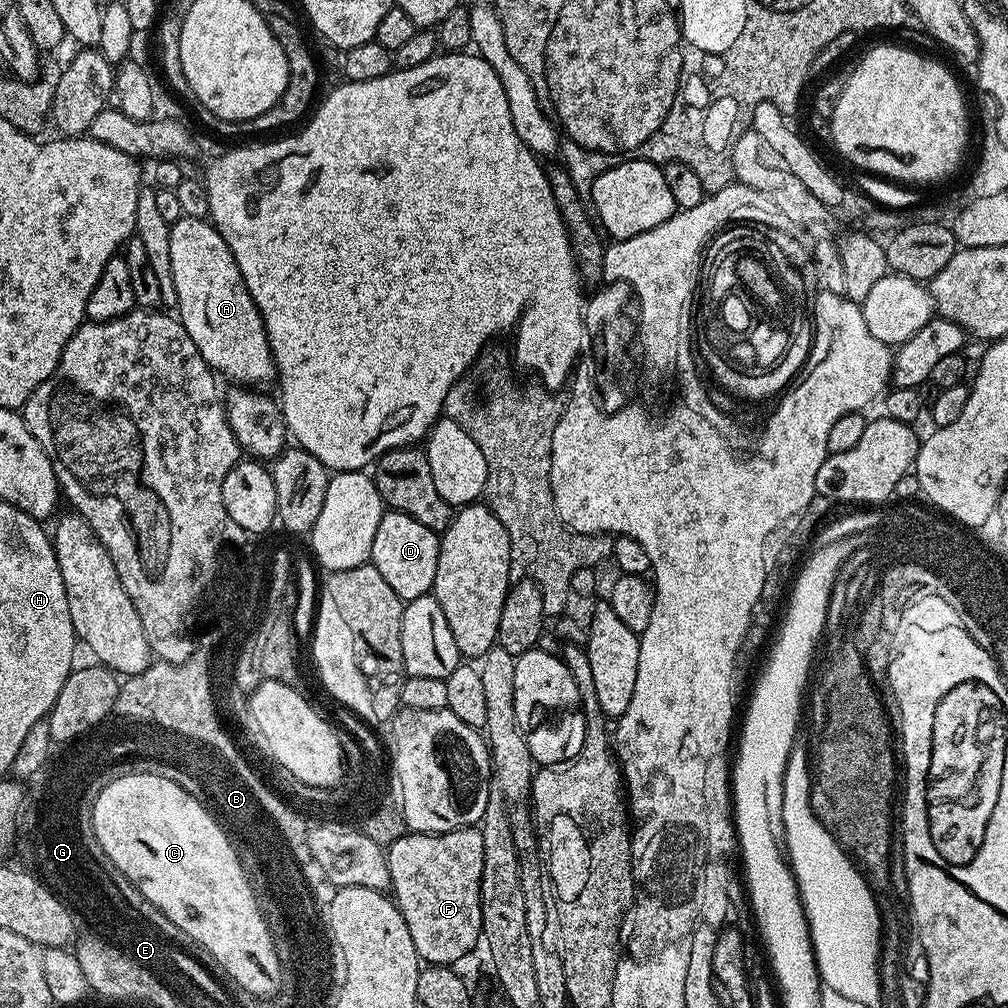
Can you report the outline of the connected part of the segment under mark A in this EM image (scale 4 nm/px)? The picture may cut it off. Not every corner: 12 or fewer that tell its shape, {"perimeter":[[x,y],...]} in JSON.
{"perimeter":[[207,219],[170,224],[180,325],[240,386],[273,379],[262,314]]}

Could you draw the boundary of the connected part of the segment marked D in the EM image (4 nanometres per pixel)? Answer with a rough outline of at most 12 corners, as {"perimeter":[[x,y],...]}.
{"perimeter":[[388,510],[370,562],[407,602],[431,593],[440,536]]}

